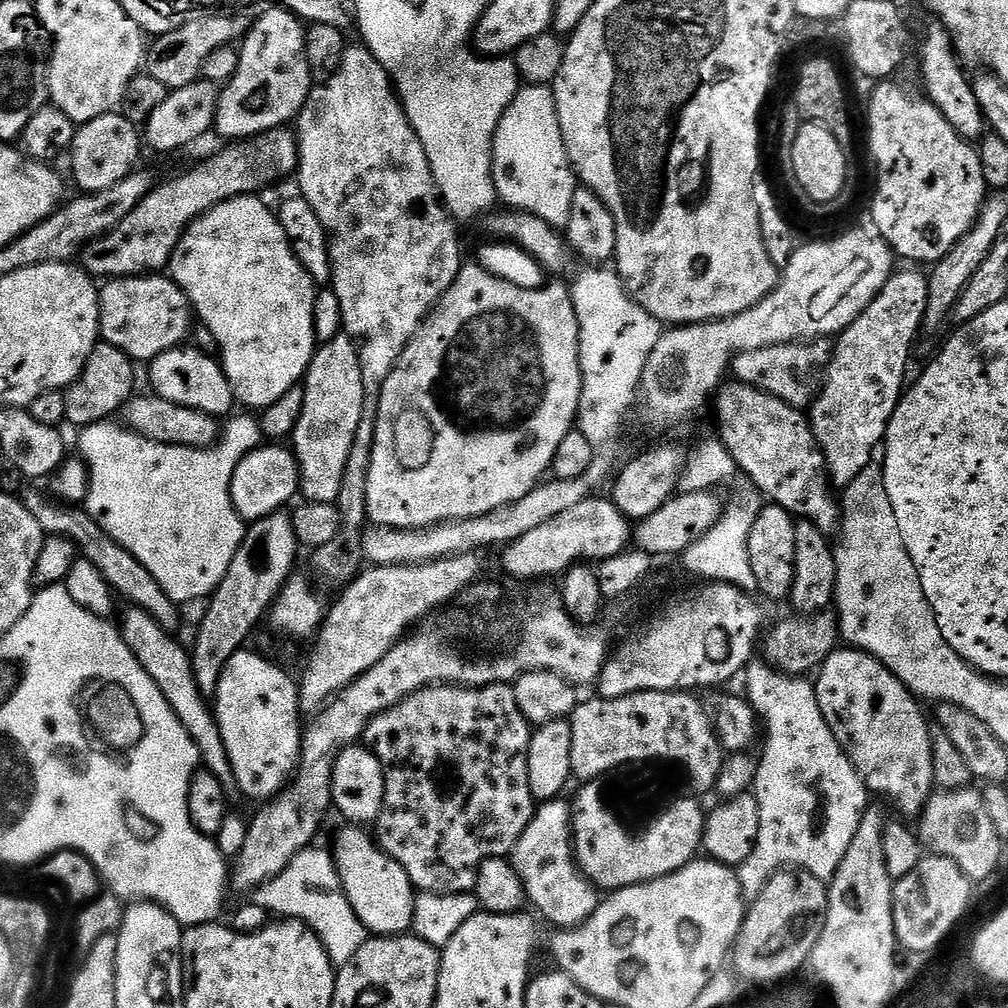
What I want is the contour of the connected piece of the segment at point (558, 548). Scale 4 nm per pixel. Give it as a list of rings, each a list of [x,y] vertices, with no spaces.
[[[589,498],[575,503],[568,510],[554,514],[548,522],[534,526],[534,530],[527,531],[508,544],[500,556],[505,574],[517,576],[520,580],[532,580],[535,576],[559,577],[579,562],[599,562],[625,551],[626,540],[629,541],[634,534],[633,525],[611,499],[596,499]]]

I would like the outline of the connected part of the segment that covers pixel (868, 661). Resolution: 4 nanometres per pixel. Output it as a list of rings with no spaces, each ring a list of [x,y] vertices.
[[[851,646],[837,647],[835,652],[824,659],[815,677],[814,687],[822,718],[826,718],[826,726],[830,726],[834,738],[850,758],[854,770],[864,780],[869,793],[876,795],[877,792],[878,795],[885,796],[904,816],[919,817],[934,785],[930,724],[924,721],[924,716],[920,713],[921,705],[917,697],[878,658]]]

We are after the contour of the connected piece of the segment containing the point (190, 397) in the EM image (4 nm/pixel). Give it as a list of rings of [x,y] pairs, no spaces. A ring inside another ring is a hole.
[[[195,346],[168,348],[153,357],[147,368],[148,380],[152,383],[151,391],[170,402],[178,402],[178,406],[202,410],[217,418],[223,418],[231,408],[234,408],[230,382],[223,368],[209,353],[201,352]]]

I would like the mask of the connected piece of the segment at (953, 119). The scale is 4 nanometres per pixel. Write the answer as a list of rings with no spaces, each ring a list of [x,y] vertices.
[[[932,22],[925,30],[924,41],[920,44],[920,72],[924,75],[925,88],[923,91],[962,139],[976,142],[985,135],[986,125],[982,110],[978,106],[978,98],[974,98],[972,80],[964,77],[963,71],[965,69],[957,57],[956,49],[952,47],[952,37],[948,35],[943,24]]]

